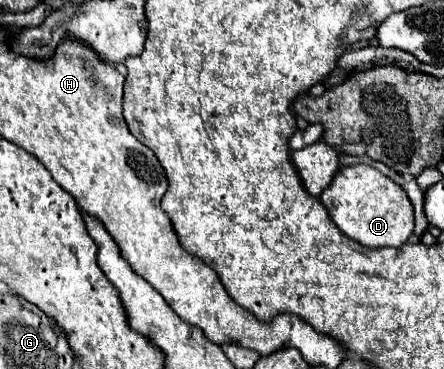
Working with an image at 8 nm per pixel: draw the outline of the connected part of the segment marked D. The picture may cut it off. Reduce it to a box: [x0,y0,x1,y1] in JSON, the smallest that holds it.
[320,165,414,249]

